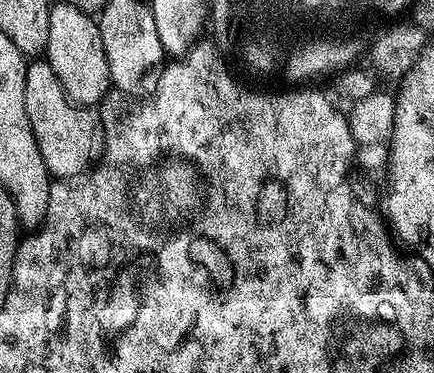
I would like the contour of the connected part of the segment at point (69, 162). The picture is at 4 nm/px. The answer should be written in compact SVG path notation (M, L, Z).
M33 60L26 71L26 115L30 119L38 151L42 151L42 159L53 178L76 177L89 168L98 149L97 118L91 108L77 105L64 94L62 83L47 60Z

